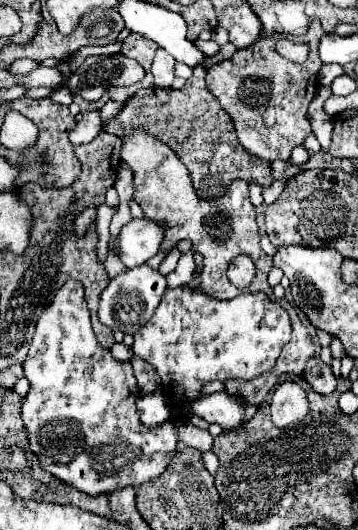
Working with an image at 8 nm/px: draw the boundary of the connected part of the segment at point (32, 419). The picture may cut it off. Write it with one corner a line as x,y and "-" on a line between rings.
67,281
59,289
55,305
45,309
39,317
37,331
23,369
29,381
29,393
23,399
21,417
29,433
31,451
37,455
43,471
87,495
101,495
113,493
115,489
127,485
139,487
145,481
157,479
167,469
177,447
175,423
179,415
173,415
171,421
163,423
157,429
147,429
139,421
135,411
139,389
133,377
131,363
121,363
113,359
111,351
103,349
97,343
89,319
89,309
83,299
83,285
79,281

